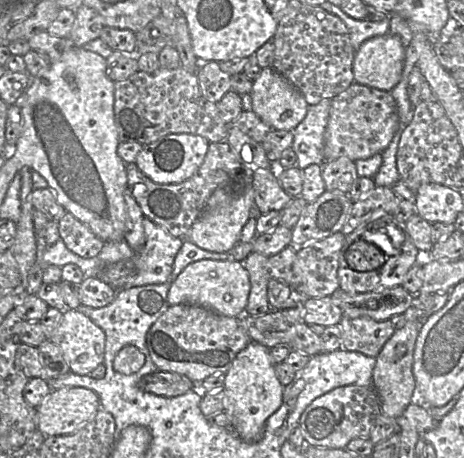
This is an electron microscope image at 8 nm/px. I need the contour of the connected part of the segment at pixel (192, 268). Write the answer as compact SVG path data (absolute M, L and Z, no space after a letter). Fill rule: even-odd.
M200 260L185 267L168 292L170 306L193 304L227 317L243 317L251 289L250 278L241 261Z

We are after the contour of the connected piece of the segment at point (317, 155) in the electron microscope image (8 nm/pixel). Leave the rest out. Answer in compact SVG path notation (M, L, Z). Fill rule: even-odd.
M323 99L318 104L309 105L305 118L293 130L292 149L297 156L296 165L300 169L311 164L322 165L324 162L325 132L329 121L331 102L332 99Z

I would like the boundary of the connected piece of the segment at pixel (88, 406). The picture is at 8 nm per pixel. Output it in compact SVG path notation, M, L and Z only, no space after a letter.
M53 389L37 408L37 429L46 437L72 434L90 422L99 409L99 397L91 389Z

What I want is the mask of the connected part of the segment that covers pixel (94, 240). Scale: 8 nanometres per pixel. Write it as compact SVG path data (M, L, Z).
M66 212L58 220L58 229L60 238L66 247L82 258L96 257L105 244L84 223L69 212Z

